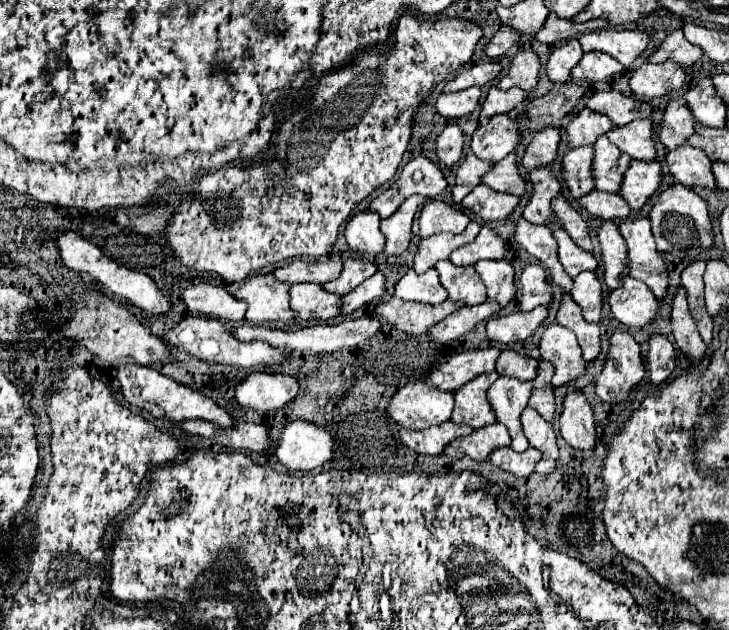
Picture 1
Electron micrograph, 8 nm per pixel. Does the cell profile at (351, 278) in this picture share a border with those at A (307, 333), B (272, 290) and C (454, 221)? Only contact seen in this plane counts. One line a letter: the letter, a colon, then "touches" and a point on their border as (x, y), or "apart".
A: apart
B: apart
C: apart

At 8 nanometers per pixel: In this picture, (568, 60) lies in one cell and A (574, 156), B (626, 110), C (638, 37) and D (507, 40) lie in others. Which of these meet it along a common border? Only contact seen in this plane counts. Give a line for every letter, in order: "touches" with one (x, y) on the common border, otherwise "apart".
A: apart
B: apart
C: touches (580, 45)
D: apart

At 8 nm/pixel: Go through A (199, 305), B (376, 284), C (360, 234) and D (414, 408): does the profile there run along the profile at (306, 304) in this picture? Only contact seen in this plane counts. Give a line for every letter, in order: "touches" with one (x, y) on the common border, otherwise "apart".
A: apart
B: touches (341, 304)
C: apart
D: apart

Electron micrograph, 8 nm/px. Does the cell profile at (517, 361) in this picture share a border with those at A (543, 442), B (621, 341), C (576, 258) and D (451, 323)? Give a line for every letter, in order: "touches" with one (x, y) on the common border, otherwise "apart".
A: apart
B: apart
C: apart
D: apart

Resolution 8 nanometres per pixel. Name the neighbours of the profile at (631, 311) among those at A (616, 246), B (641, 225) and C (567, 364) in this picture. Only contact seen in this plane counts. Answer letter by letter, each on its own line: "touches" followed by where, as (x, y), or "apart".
A: touches (620, 286)
B: touches (646, 285)
C: apart

